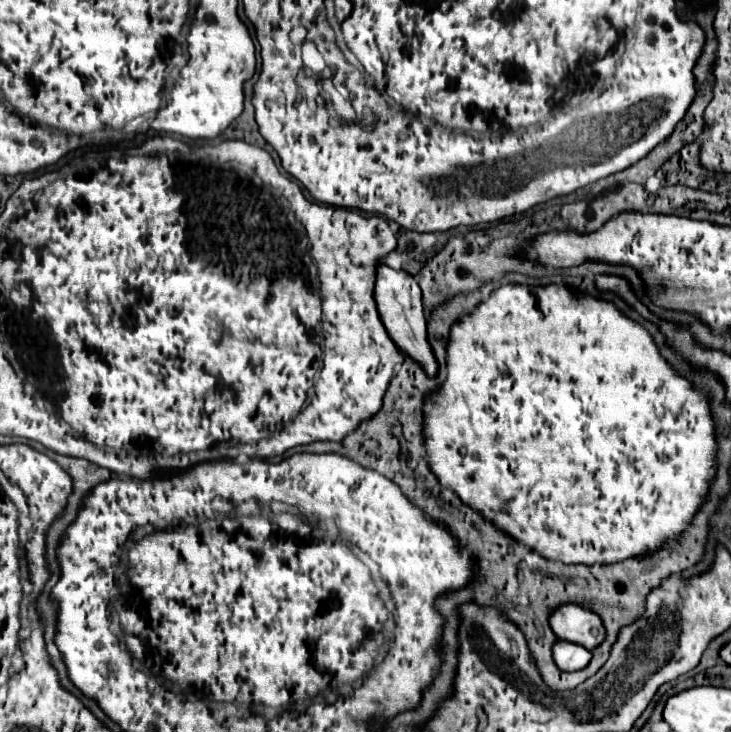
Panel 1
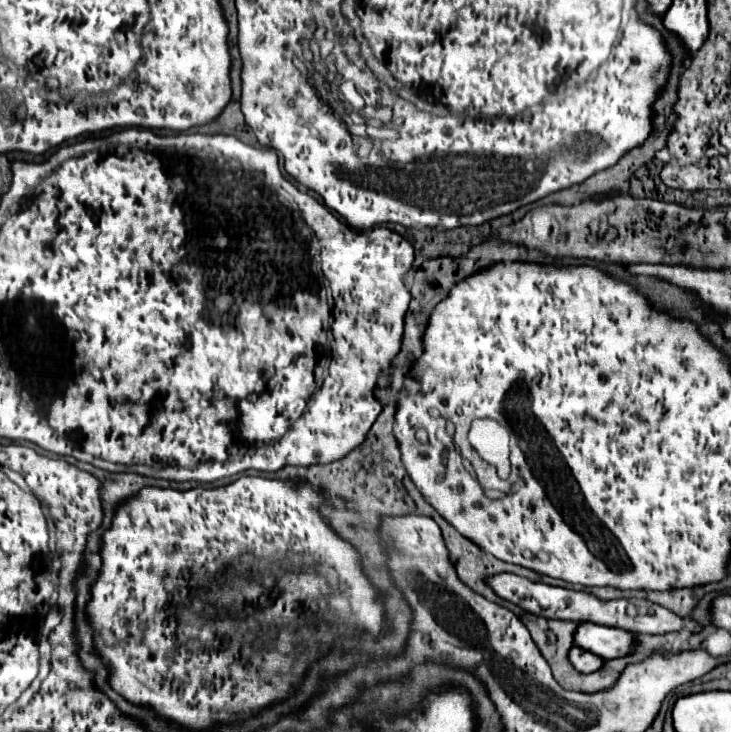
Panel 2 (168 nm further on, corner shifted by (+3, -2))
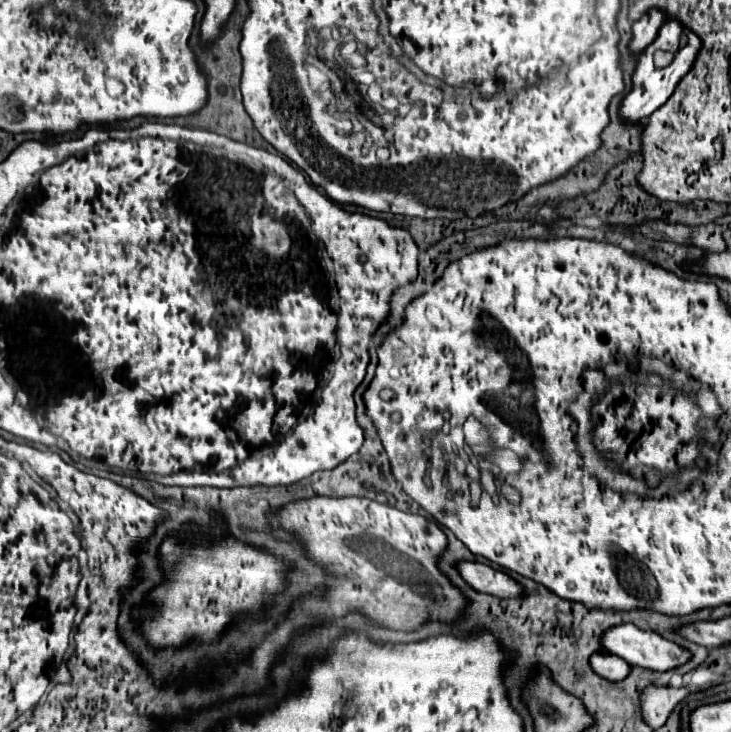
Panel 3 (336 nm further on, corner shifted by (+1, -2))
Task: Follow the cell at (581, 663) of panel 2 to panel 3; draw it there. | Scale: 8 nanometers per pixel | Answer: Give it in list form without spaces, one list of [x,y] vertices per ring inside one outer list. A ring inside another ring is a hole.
[[[598,652],[590,658],[590,664],[594,668],[596,674],[600,674],[602,678],[610,680],[610,682],[620,682],[630,674],[630,664],[614,654],[608,652]]]

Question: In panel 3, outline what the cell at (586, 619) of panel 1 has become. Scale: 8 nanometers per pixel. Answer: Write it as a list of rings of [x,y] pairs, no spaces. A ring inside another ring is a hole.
[[[622,624],[622,626],[610,628],[602,636],[602,648],[610,654],[616,654],[616,656],[624,658],[626,662],[630,662],[630,666],[640,666],[640,668],[660,670],[660,672],[674,670],[674,668],[686,664],[692,658],[692,654],[686,648],[678,646],[676,642],[670,642],[670,640],[666,640],[664,636],[660,636],[652,630],[640,630],[634,624]]]

